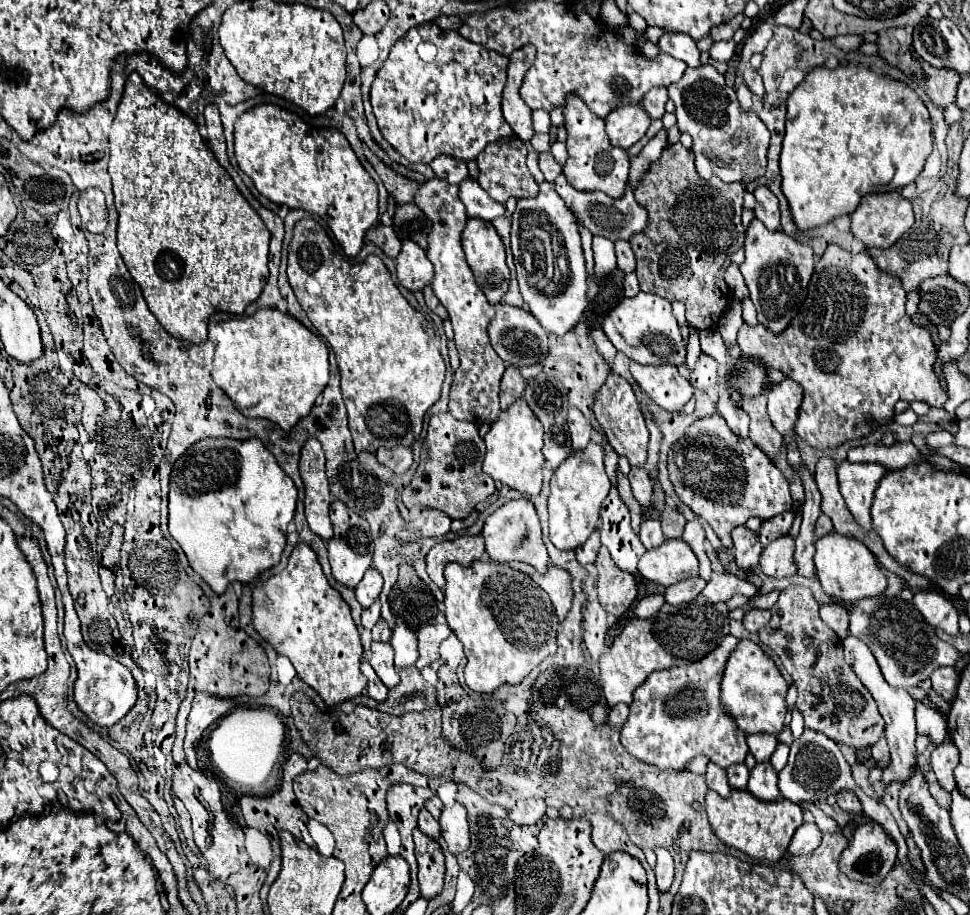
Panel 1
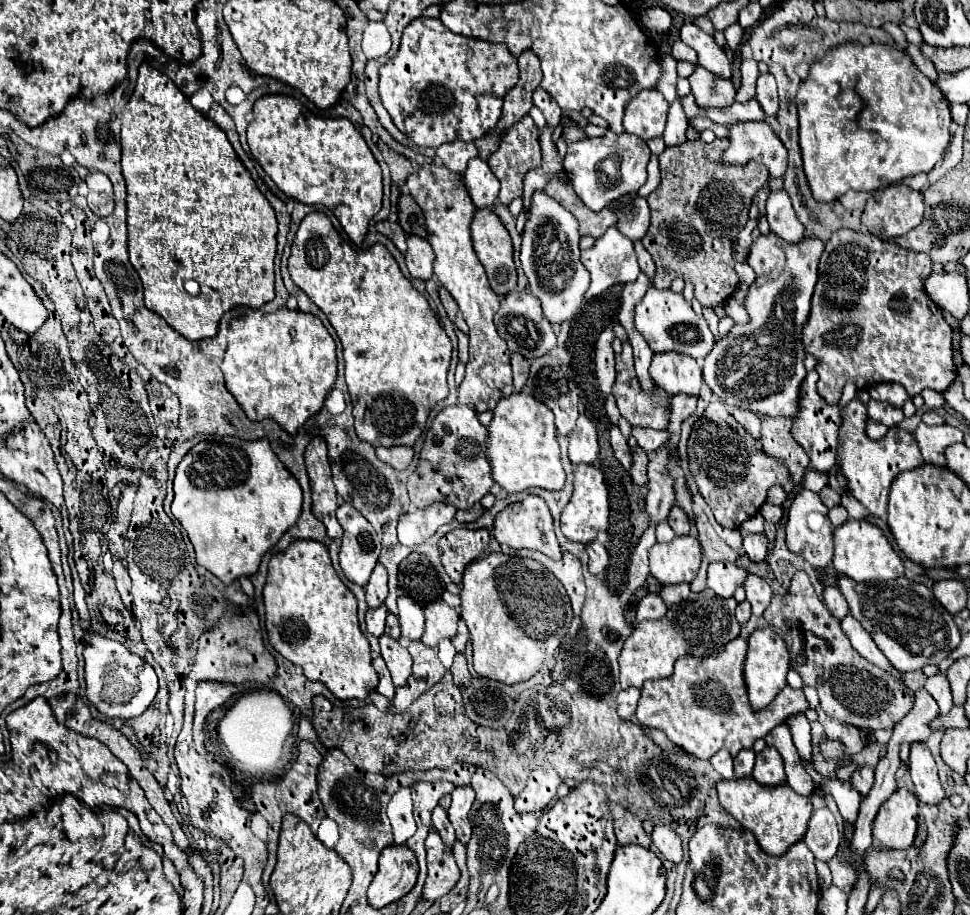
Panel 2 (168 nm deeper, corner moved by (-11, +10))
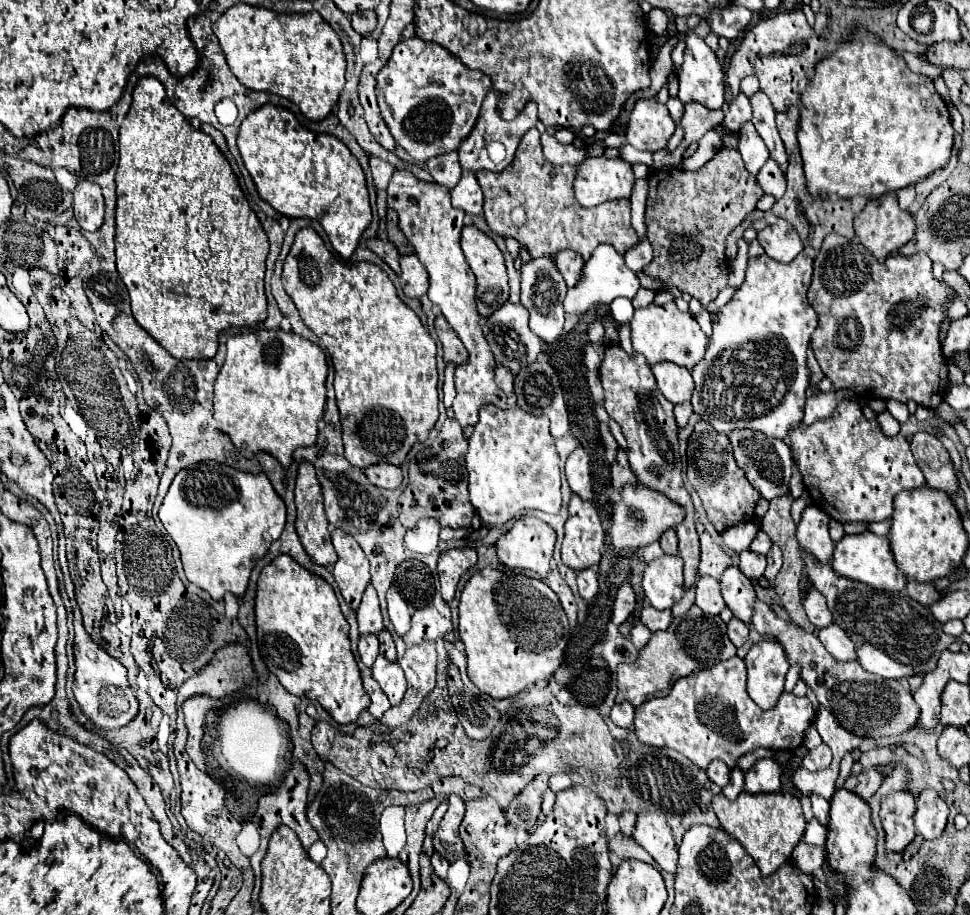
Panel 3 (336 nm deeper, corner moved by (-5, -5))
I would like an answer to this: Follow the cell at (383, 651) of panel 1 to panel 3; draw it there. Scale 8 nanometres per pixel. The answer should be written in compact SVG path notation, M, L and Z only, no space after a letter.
M377 656L375 664L373 664L373 678L379 682L379 686L387 694L391 706L401 704L407 682L405 682L405 674L397 662L389 662L383 656Z

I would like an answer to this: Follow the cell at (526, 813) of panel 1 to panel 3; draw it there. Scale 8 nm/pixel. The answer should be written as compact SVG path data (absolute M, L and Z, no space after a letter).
M537 776L533 782L529 782L525 786L525 790L515 796L515 800L509 804L509 808L505 810L505 816L509 820L511 826L517 828L527 828L533 826L541 814L541 802L543 802L543 794L549 788L549 776Z

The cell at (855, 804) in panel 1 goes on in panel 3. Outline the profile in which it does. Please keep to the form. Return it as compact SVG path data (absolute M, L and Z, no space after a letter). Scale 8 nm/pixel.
M865 770L859 776L849 776L845 782L845 788L855 792L861 800L869 802L869 798L877 792L881 782L883 782L883 776L877 770Z

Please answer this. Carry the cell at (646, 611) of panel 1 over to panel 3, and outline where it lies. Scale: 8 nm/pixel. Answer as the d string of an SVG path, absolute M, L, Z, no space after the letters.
M635 624L633 626L633 630L631 630L631 640L633 640L633 646L637 648L637 650L641 650L645 644L647 644L647 640L651 638L651 630L647 630L645 628L645 624Z

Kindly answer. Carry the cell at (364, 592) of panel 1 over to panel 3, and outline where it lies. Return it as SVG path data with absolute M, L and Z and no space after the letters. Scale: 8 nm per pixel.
M371 586L365 590L361 606L357 608L357 622L359 622L361 634L379 634L383 630L379 598L377 598L375 588L371 588Z

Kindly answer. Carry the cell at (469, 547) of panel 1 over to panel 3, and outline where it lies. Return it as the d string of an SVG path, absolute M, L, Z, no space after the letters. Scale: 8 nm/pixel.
M455 548L445 550L439 556L439 580L441 580L441 594L445 602L451 602L459 584L459 578L477 562L475 548Z

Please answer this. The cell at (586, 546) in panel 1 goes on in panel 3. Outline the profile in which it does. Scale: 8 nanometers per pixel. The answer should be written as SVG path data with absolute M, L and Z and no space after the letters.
M587 568L583 572L577 572L577 586L579 586L579 594L583 596L583 600L591 602L597 594L597 570Z

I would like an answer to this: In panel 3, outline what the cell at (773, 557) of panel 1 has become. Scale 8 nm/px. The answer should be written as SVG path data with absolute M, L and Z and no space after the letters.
M809 506L803 510L801 520L797 524L795 538L799 542L801 552L815 556L819 564L829 564L833 560L835 543L829 535L831 517L817 506Z

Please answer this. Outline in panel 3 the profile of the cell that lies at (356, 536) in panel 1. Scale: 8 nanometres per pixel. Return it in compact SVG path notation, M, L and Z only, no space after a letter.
M333 530L333 546L339 560L333 566L335 582L345 598L345 602L355 610L361 602L361 596L369 584L369 560L363 556L363 550L353 536L347 536L343 530Z

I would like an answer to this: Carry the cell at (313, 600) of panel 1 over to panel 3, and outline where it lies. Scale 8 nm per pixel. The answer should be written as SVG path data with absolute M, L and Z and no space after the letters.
M277 556L259 574L255 620L261 658L279 682L295 696L317 700L335 722L355 722L371 698L363 688L349 644L349 624L333 588L291 556Z

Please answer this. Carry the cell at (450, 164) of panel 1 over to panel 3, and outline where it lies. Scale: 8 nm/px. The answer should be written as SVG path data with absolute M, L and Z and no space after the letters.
M447 152L447 154L439 154L431 158L427 162L427 170L437 184L453 188L461 176L461 164L457 158L457 152Z

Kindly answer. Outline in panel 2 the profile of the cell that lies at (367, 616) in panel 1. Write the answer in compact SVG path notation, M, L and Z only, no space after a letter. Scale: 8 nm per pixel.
M381 605L379 609L369 609L369 611L367 611L367 615L365 615L365 625L367 625L367 631L369 631L373 637L381 637L381 635L383 635L385 617L387 617L385 605Z

